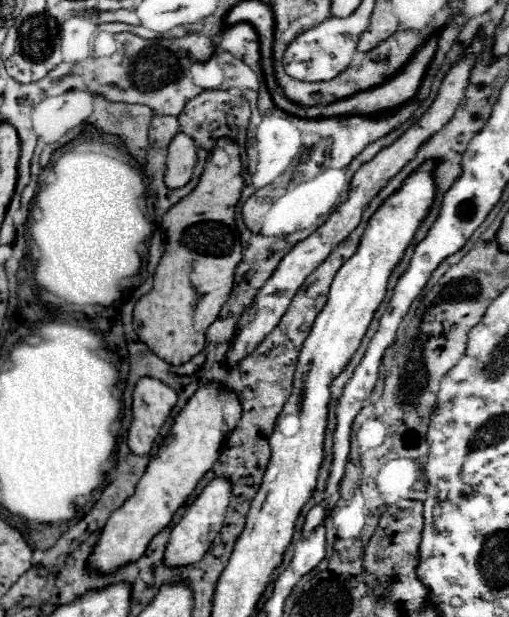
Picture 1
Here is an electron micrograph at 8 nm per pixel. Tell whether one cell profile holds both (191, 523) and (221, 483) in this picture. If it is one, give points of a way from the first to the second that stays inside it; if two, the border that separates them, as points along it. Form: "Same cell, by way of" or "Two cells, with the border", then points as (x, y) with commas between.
Same cell, by way of (205, 505)

